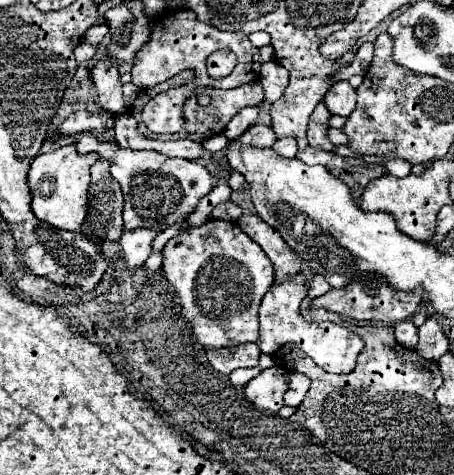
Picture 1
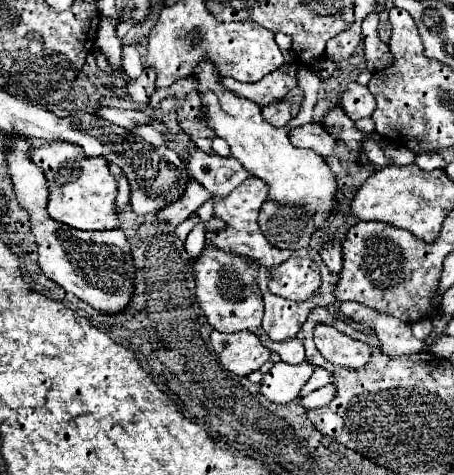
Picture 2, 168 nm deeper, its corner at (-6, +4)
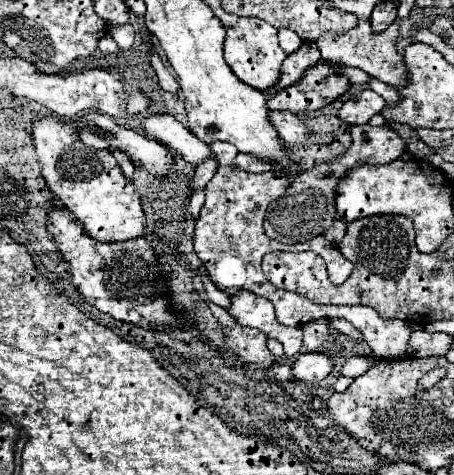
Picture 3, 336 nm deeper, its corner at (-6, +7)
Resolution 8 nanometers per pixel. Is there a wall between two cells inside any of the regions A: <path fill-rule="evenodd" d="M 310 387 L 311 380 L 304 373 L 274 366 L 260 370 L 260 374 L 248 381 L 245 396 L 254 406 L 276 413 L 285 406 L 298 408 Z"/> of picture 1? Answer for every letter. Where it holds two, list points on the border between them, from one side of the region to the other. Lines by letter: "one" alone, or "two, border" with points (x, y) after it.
A: two, border (289, 372), (288, 388), (283, 395), (285, 405)

